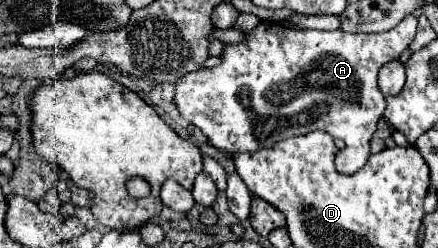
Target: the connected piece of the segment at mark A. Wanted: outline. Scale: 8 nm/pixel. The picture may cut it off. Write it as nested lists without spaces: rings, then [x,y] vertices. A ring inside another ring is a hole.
[[[406,16],[402,24],[382,34],[350,34],[342,30],[294,30],[282,22],[260,22],[256,28],[246,32],[246,40],[238,44],[226,44],[220,58],[222,62],[214,68],[188,72],[178,80],[174,102],[178,112],[200,128],[212,146],[232,152],[254,152],[264,146],[272,146],[280,140],[324,130],[336,140],[344,140],[346,146],[335,159],[336,169],[343,174],[354,174],[360,170],[370,156],[370,140],[376,132],[376,124],[386,110],[386,100],[378,88],[376,76],[386,62],[398,60],[400,54],[410,46],[416,36],[418,18]],[[272,98],[292,98],[280,106],[270,102]]]

